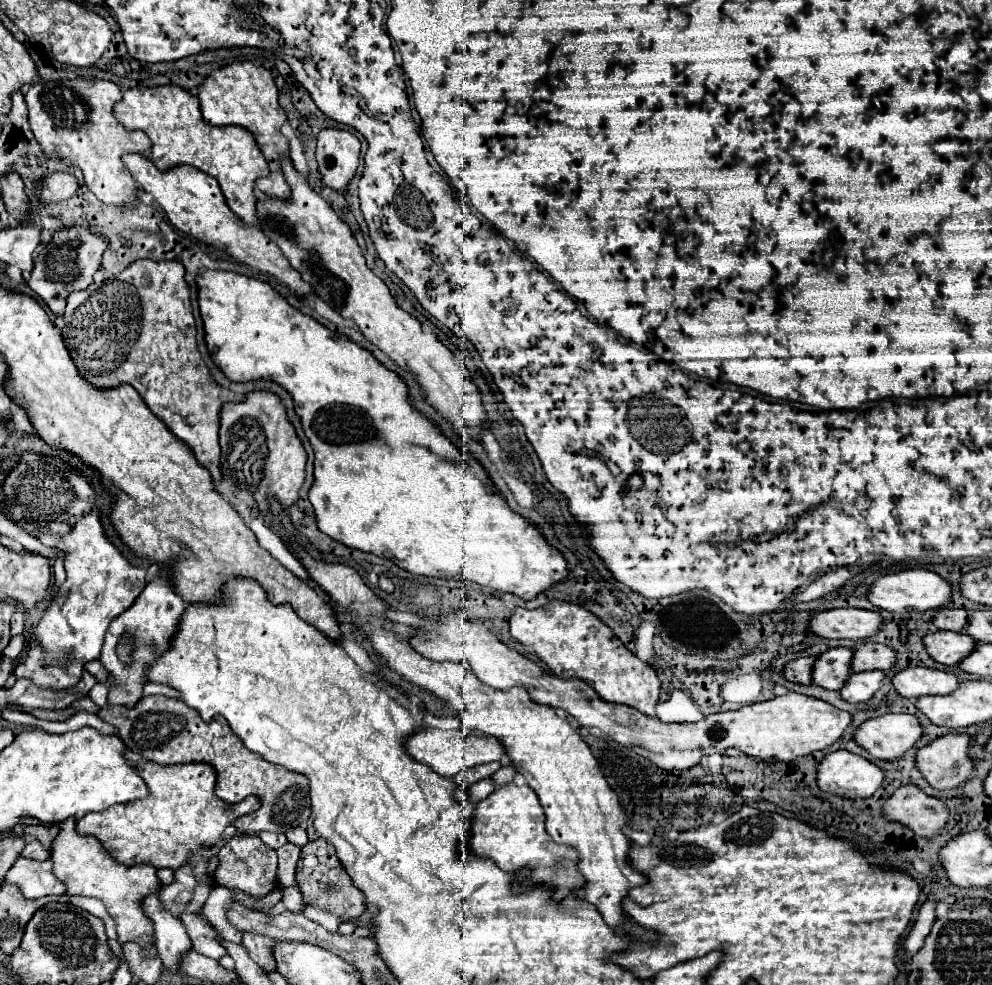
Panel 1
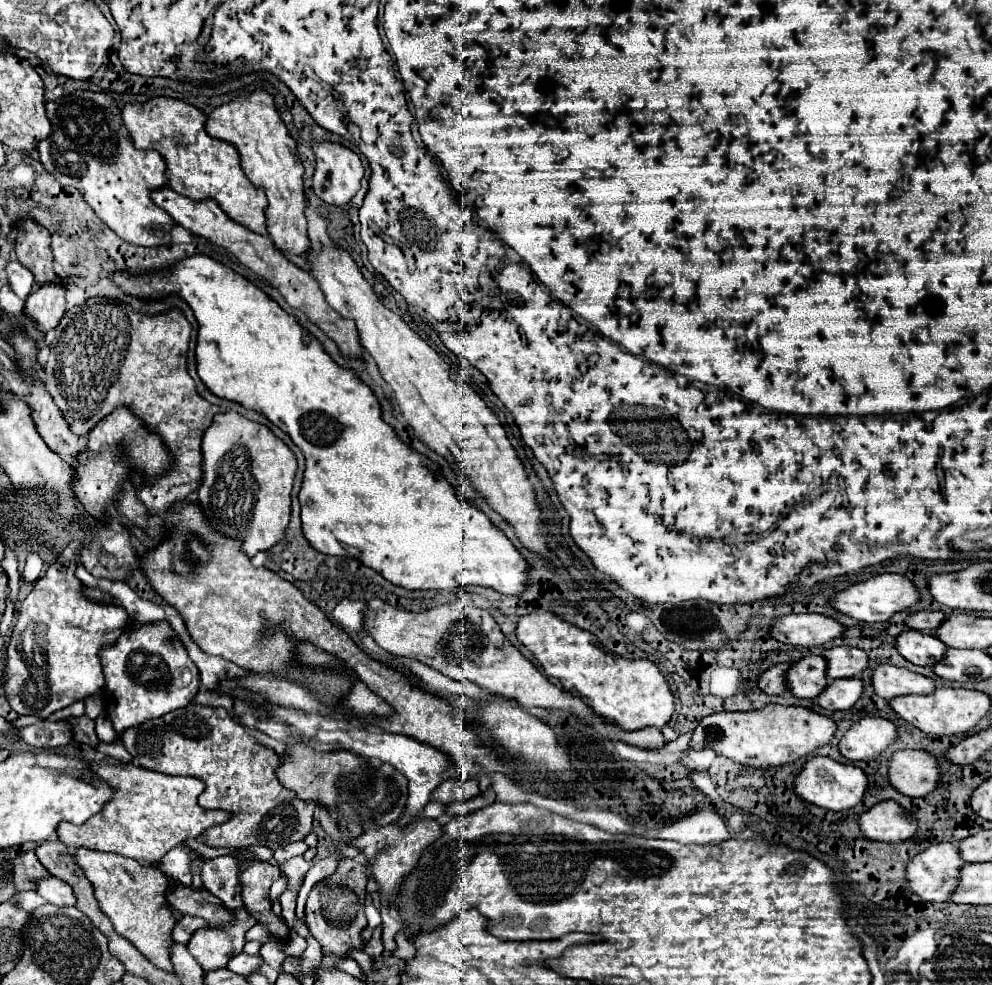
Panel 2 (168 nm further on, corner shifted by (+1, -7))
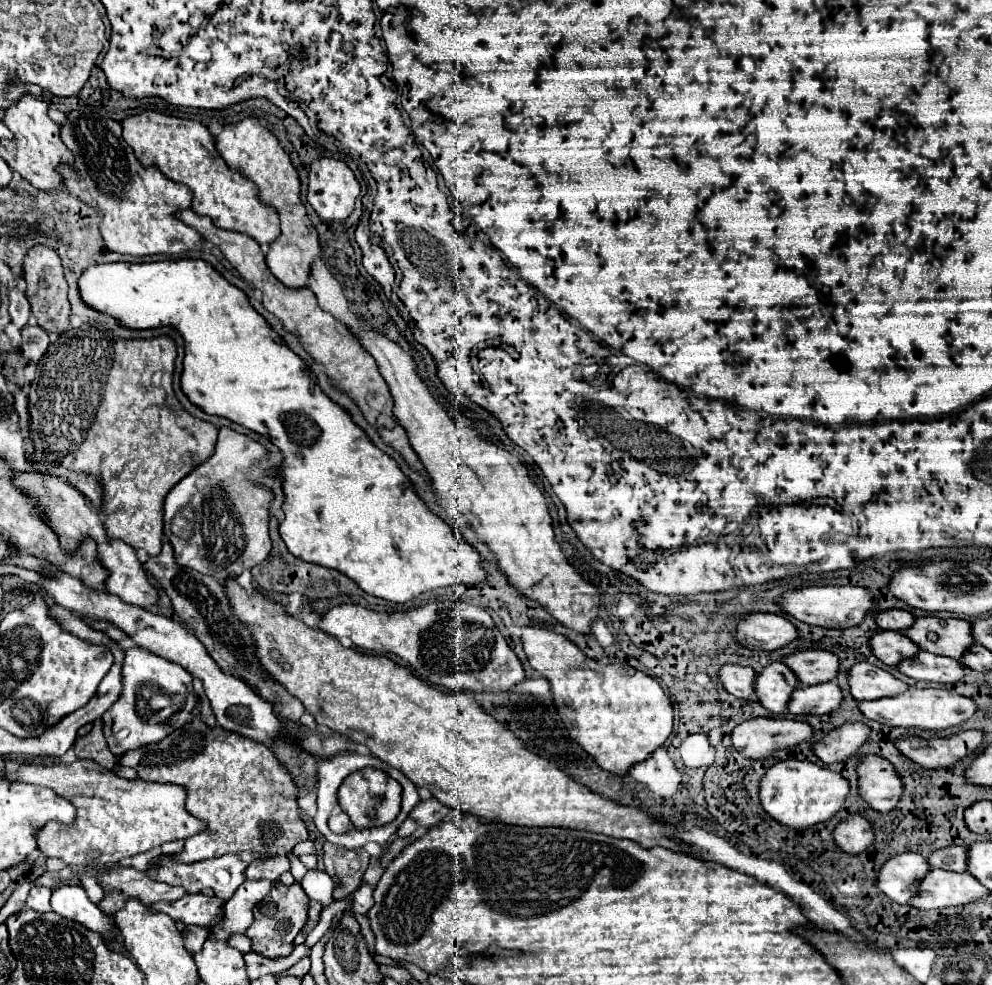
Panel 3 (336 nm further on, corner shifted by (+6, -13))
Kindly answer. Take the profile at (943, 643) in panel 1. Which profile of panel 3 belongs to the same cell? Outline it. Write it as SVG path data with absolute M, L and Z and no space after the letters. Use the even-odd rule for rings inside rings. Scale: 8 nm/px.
M882 631L872 639L872 651L884 665L900 665L902 659L910 659L910 655L918 655L918 645L902 633Z

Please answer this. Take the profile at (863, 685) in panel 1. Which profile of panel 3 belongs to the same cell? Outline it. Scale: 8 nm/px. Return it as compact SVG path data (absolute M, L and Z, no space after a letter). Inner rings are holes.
M820 683L794 691L788 711L796 715L824 715L842 705L842 689L836 683Z

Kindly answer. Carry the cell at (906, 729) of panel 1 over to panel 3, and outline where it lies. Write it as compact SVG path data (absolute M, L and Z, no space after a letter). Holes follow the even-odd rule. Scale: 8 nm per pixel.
M844 723L828 735L824 735L816 745L814 753L826 763L844 763L848 757L856 755L858 749L868 741L870 727L866 723Z

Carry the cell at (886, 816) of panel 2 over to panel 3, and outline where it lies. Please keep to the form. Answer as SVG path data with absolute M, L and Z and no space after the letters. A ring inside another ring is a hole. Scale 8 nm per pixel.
M850 815L834 829L836 845L846 853L862 853L874 843L874 827L862 815Z

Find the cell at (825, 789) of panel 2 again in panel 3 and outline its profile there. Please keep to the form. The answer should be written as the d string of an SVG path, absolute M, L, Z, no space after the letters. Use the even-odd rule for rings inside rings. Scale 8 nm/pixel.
M786 759L776 763L760 781L760 801L764 811L774 817L778 823L804 829L822 821L832 819L844 805L850 791L850 783L826 767L820 767L812 761Z

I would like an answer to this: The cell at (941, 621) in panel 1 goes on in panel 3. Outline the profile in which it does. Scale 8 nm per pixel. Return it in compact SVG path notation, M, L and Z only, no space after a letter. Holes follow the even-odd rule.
M890 609L876 615L878 627L886 631L906 631L908 627L914 625L914 621L916 617L910 611L902 611L902 609Z

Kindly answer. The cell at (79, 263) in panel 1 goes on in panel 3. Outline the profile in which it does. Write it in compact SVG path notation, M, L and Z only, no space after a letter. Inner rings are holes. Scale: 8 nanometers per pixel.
M26 325L22 329L22 355L28 361L38 361L48 349L48 333L40 325Z

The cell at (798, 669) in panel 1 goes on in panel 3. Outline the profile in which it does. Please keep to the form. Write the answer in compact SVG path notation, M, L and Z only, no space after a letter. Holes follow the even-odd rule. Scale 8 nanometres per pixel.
M724 665L720 669L720 679L726 687L728 693L740 699L756 699L754 691L754 681L756 681L756 671L750 667L740 667L740 665Z

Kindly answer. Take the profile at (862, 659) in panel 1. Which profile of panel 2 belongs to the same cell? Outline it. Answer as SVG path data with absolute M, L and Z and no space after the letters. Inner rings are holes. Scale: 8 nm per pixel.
M831 647L823 653L827 661L827 677L829 679L841 679L841 677L855 677L863 673L869 665L867 653L855 647Z

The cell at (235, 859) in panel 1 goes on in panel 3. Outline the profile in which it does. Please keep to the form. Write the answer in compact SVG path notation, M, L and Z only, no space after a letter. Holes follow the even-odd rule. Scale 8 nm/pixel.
M274 881L268 895L254 905L254 923L248 927L246 935L252 939L252 951L264 955L264 957L280 957L290 955L294 949L294 937L302 929L306 921L306 907L308 907L308 895L298 883L284 885L282 881Z

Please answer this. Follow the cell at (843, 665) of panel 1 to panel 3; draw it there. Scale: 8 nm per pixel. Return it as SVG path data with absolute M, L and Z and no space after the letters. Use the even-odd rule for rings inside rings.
M782 661L764 667L756 679L758 701L772 713L784 713L788 709L792 693L800 687L798 675Z

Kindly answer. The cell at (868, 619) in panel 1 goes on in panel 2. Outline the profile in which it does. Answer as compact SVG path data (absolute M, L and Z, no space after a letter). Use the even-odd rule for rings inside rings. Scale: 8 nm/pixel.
M789 613L775 619L775 623L769 627L769 633L781 643L815 647L839 637L843 633L843 625L839 625L831 617L817 613Z

